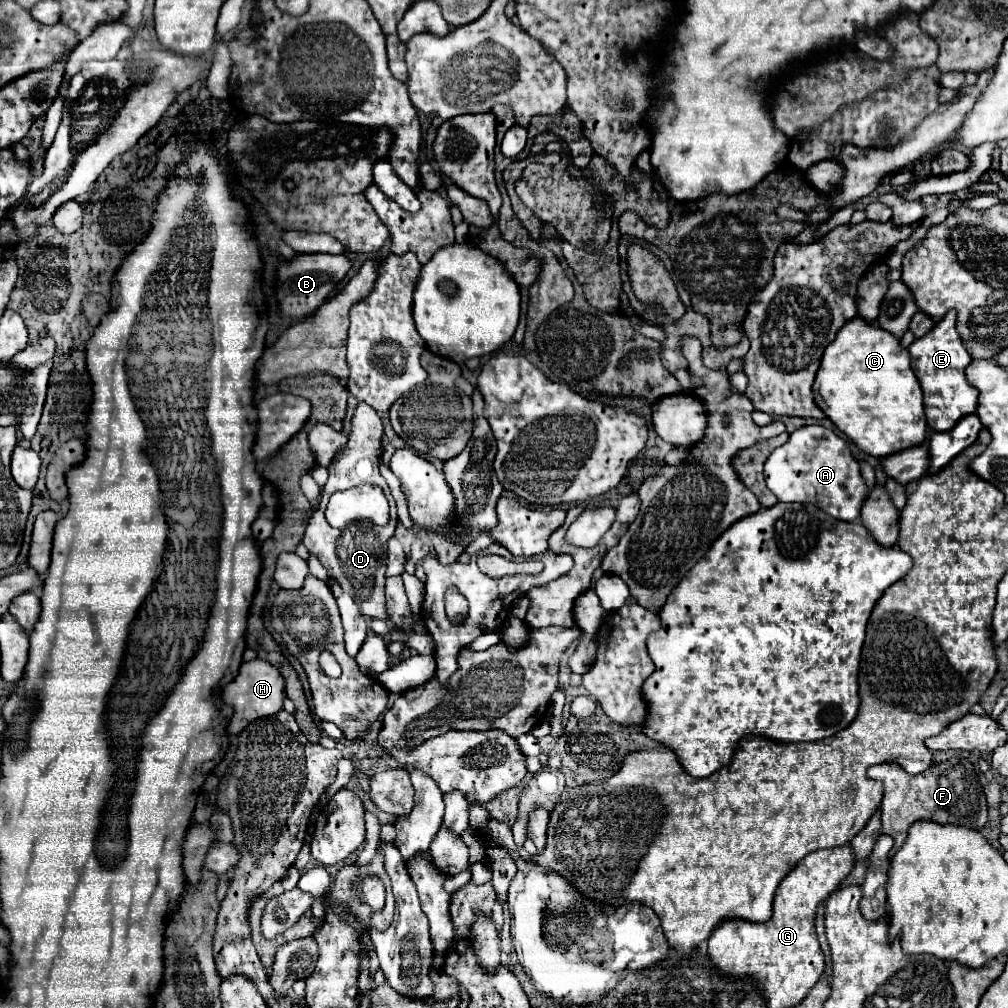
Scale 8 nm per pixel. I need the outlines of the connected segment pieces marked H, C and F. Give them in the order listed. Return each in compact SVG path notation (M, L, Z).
M255 658L251 662L243 662L239 676L223 688L223 700L233 706L233 718L227 726L229 734L239 734L249 722L257 718L267 718L277 714L283 708L285 700L285 682L283 676L279 674L279 668L271 666L267 660Z
M853 318L839 330L835 342L827 346L823 354L823 362L817 370L813 384L817 398L817 406L825 412L825 416L847 436L853 444L875 458L885 458L889 454L921 446L925 440L925 414L923 414L923 394L919 380L911 370L911 356L905 348L901 348L899 340L877 324L867 324L863 318Z
M949 758L937 762L917 776L907 776L897 764L875 764L867 770L867 778L883 782L883 808L881 808L881 832L889 834L895 844L891 856L903 846L907 830L915 820L931 820L937 824L955 824L971 830L981 830L987 822L987 802L983 788L977 780L975 768L965 758Z

